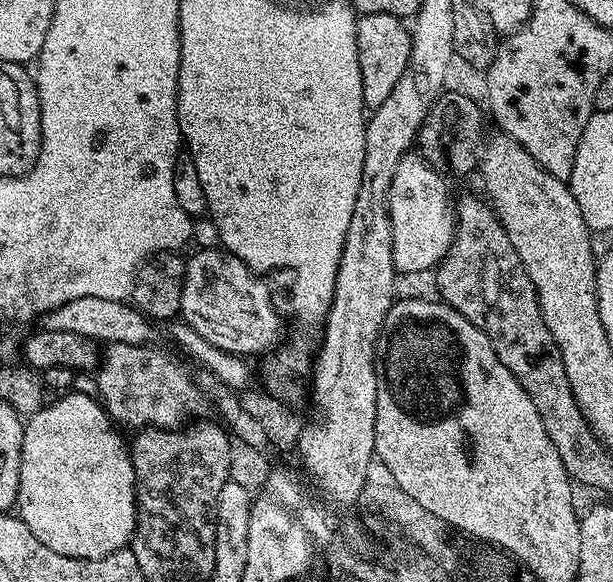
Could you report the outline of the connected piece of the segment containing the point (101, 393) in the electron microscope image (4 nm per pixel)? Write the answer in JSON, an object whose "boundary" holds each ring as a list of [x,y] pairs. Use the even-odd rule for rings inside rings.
{"boundary":[[[110,344],[103,349],[102,359],[94,372],[96,391],[100,403],[104,405],[104,411],[112,417],[117,425],[123,426],[123,424],[125,424],[126,427],[132,428],[131,430],[139,430],[141,428],[170,428],[180,430],[189,423],[187,420],[190,419],[191,416],[198,415],[199,412],[203,410],[204,404],[206,405],[206,397],[204,393],[200,391],[200,387],[196,385],[193,373],[191,371],[188,373],[170,353],[163,352],[162,349],[156,347],[157,346],[153,346],[152,344]]]}

